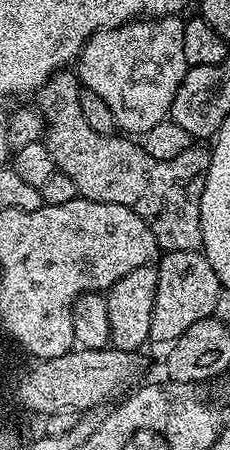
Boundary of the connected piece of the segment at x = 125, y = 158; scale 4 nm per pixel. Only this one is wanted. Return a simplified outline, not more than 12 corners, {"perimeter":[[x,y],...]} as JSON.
{"perimeter":[[77,72],[36,94],[54,168],[128,207],[159,250],[201,250],[210,149],[167,162],[80,111]]}

